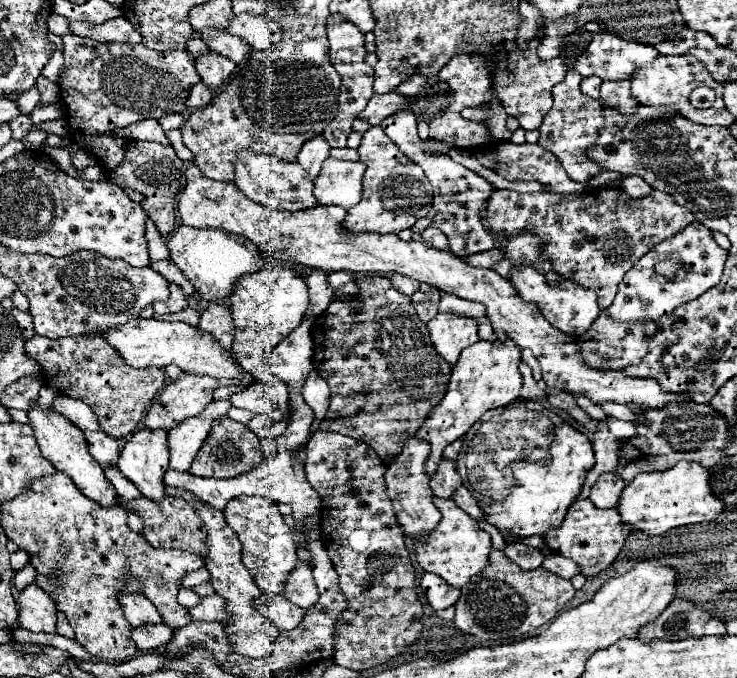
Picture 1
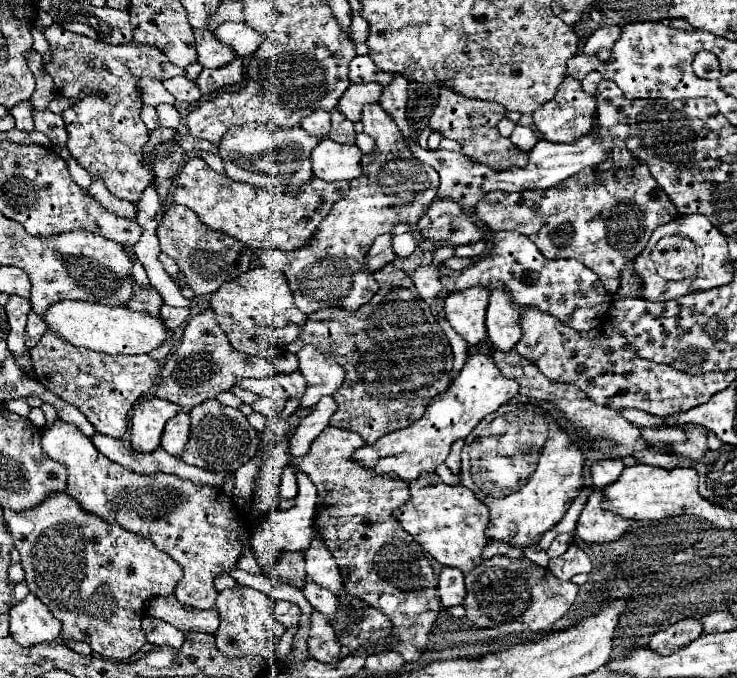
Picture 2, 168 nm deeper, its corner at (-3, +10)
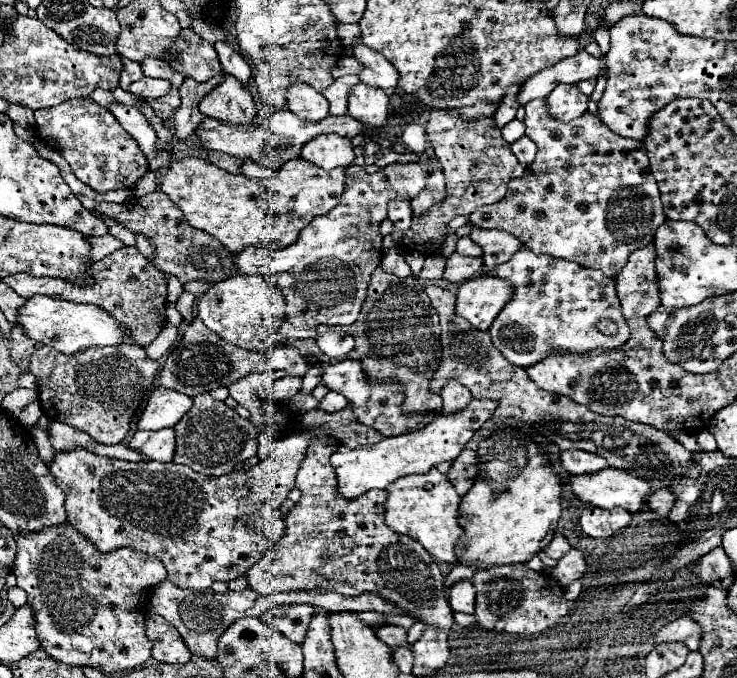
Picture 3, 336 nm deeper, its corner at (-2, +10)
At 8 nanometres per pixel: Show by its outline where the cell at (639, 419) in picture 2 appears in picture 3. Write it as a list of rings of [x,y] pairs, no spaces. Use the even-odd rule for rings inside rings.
[[[674,433],[674,437],[688,449],[688,451],[692,451],[692,453],[698,453],[698,451],[702,451],[702,447],[696,443],[696,435],[694,433]]]

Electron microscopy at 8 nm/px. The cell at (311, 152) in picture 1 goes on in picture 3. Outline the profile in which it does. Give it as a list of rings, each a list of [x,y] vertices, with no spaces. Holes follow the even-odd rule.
[[[294,83],[286,91],[286,105],[292,113],[306,121],[320,121],[328,117],[328,101],[322,93],[306,83]]]

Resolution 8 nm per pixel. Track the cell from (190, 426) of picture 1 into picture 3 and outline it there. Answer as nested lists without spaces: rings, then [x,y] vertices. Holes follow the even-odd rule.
[[[160,429],[160,431],[136,431],[128,443],[132,449],[142,453],[150,461],[170,463],[174,457],[174,429]]]

